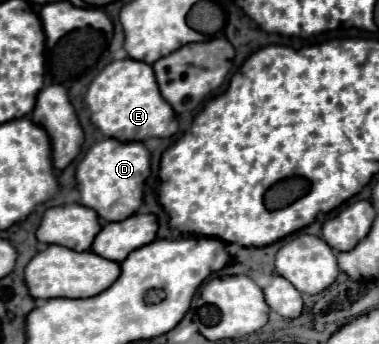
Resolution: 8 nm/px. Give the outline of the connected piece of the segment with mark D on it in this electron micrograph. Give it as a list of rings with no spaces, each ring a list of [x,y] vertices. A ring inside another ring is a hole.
[[[106,138],[96,142],[76,168],[76,186],[84,206],[92,208],[104,222],[120,222],[142,206],[142,186],[150,174],[150,152],[142,142],[118,142]]]

